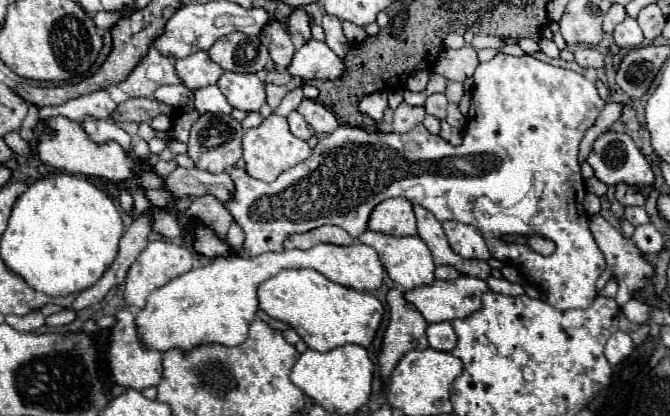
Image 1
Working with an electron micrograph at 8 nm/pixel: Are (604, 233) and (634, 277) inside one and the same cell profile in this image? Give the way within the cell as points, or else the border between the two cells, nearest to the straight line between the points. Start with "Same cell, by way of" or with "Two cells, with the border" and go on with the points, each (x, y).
Same cell, by way of (623, 256)

